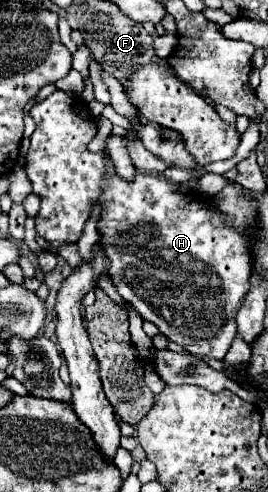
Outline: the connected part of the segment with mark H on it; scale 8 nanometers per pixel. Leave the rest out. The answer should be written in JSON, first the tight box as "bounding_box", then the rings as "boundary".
{"bounding_box":[25,89,251,361],"boundary":[[[55,89],[43,103],[37,103],[31,109],[31,117],[37,129],[31,135],[25,171],[33,183],[33,191],[41,197],[41,209],[35,217],[37,233],[47,239],[53,249],[59,249],[61,243],[77,241],[85,221],[89,219],[91,205],[101,201],[103,211],[97,231],[103,235],[101,243],[111,261],[109,277],[119,295],[131,303],[143,319],[155,323],[169,341],[183,345],[193,355],[209,355],[221,361],[237,333],[235,315],[249,291],[251,239],[225,227],[223,217],[211,199],[207,203],[207,197],[197,191],[191,195],[177,193],[177,183],[169,183],[161,173],[137,173],[133,183],[121,179],[111,159],[87,149],[89,141],[97,135],[97,125],[81,97]]]}

